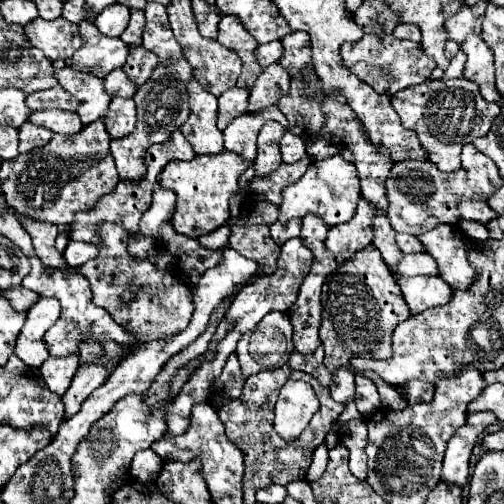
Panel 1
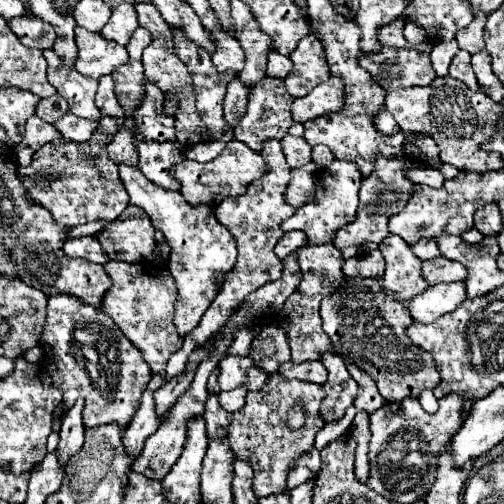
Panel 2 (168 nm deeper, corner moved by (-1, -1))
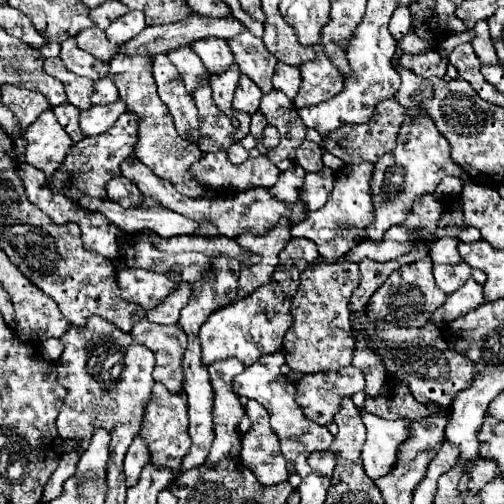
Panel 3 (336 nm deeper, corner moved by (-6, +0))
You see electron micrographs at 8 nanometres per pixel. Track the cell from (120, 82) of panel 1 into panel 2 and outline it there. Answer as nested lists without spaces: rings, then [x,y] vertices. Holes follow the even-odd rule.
[[[102,76],[96,92],[96,106],[104,116],[122,116],[124,108],[118,104],[118,96],[114,92],[114,80],[112,76]]]

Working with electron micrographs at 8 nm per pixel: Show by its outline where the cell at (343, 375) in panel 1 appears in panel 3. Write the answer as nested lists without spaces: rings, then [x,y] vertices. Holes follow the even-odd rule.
[[[349,365],[339,371],[305,375],[295,383],[295,389],[295,399],[303,415],[319,425],[327,425],[333,421],[345,397],[353,397],[365,389],[365,379],[357,367]]]

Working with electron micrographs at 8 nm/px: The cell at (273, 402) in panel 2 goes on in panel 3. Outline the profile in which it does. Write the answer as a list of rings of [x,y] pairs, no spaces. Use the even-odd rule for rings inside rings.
[[[249,401],[249,405],[247,405],[247,417],[251,419],[253,425],[251,425],[251,431],[241,437],[241,445],[243,445],[241,463],[245,467],[249,467],[263,485],[275,485],[275,483],[285,481],[287,479],[287,469],[285,469],[287,461],[281,455],[279,439],[275,437],[275,433],[269,427],[269,413],[263,407],[259,407],[257,401]]]

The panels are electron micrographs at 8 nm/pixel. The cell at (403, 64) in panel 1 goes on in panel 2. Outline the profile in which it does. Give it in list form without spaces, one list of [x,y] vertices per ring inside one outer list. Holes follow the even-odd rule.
[[[382,46],[378,52],[360,54],[358,62],[386,92],[428,86],[436,78],[430,56],[412,48]]]

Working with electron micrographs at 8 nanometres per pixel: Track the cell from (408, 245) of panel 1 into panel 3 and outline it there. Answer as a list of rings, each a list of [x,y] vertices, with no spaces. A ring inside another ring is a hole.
[[[437,239],[435,243],[431,243],[431,259],[433,263],[461,263],[463,259],[459,259],[459,251],[457,251],[457,239]]]

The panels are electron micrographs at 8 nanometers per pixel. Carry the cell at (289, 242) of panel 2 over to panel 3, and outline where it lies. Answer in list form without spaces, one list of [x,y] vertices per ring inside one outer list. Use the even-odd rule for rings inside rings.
[[[291,239],[287,247],[281,251],[281,257],[293,259],[293,261],[303,259],[307,263],[313,263],[319,257],[319,253],[317,253],[315,243],[311,243],[309,239]]]

